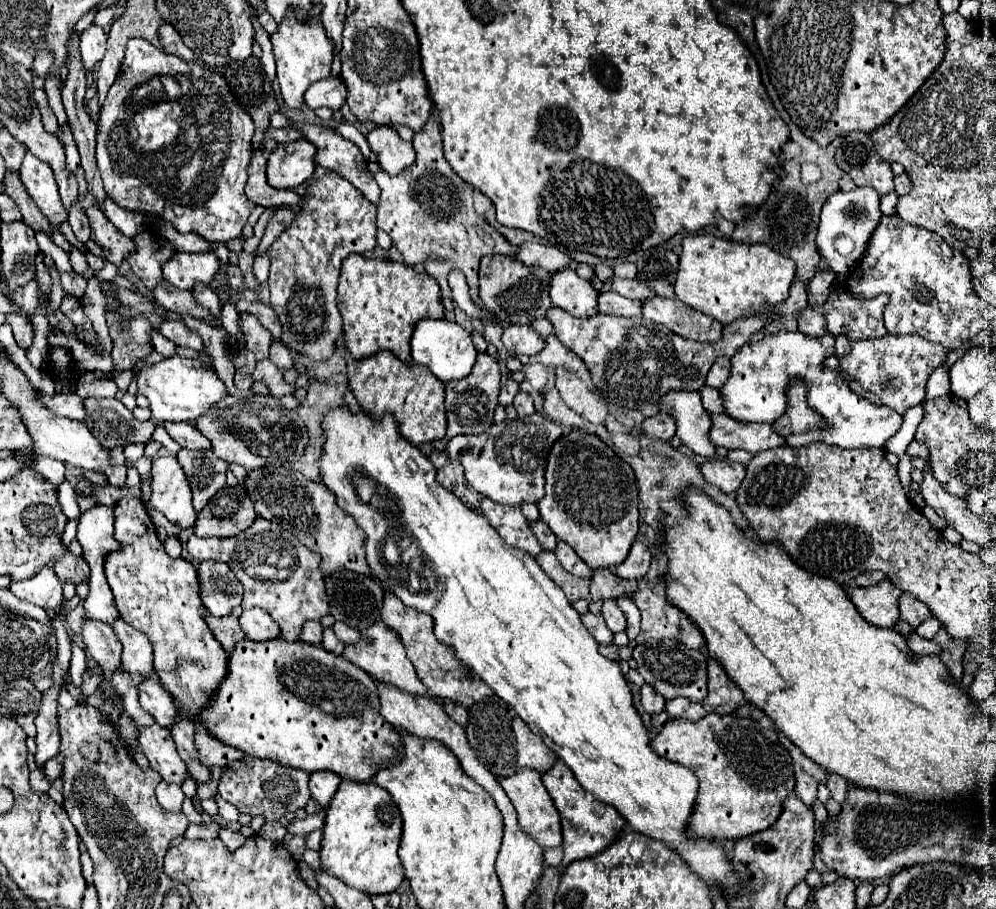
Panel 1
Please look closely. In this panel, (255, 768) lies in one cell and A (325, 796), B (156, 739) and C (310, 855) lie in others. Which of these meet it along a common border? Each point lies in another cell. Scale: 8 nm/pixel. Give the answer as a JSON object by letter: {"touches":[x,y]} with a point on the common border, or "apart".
{"A":{"touches":[308,786]},"B":"apart","C":"apart"}

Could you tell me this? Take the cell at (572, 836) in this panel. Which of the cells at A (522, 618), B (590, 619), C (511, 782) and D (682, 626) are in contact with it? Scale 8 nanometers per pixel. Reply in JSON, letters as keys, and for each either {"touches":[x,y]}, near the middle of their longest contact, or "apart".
{"A":{"touches":[592,793]},"B":"apart","C":{"touches":[553,805]},"D":"apart"}

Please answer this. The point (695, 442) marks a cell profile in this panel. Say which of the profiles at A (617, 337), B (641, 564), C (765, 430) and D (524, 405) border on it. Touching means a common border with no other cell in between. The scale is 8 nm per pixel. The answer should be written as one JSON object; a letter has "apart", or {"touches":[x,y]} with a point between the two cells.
{"A":{"touches":[677,389]},"B":"apart","C":{"touches":[709,431]},"D":"apart"}

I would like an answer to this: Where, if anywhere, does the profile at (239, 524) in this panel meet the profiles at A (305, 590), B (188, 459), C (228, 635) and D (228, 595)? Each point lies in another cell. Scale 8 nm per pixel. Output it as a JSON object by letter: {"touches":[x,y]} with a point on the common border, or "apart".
{"A":{"touches":[225,537]},"B":{"touches":[211,497]},"C":"apart","D":"apart"}

